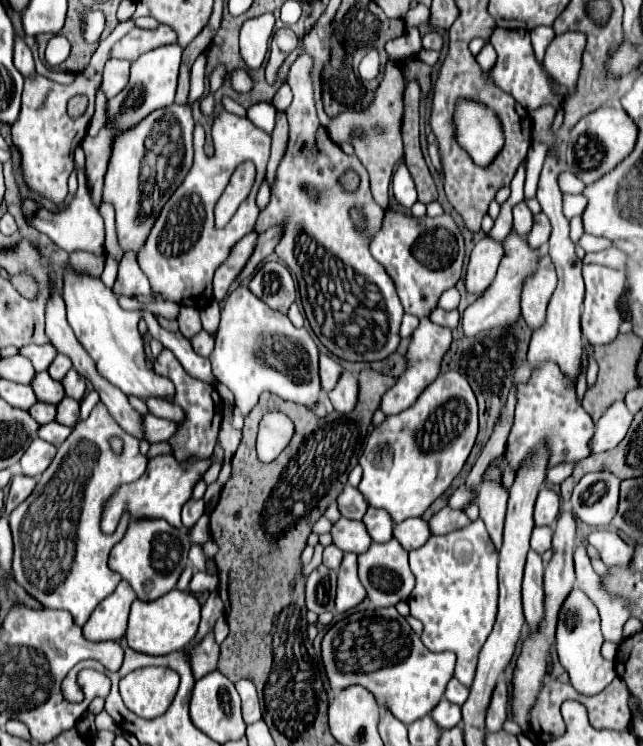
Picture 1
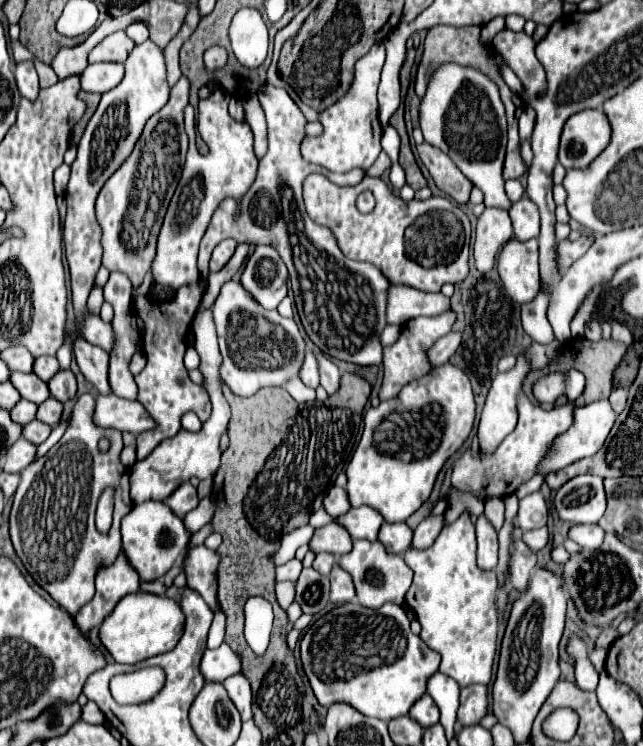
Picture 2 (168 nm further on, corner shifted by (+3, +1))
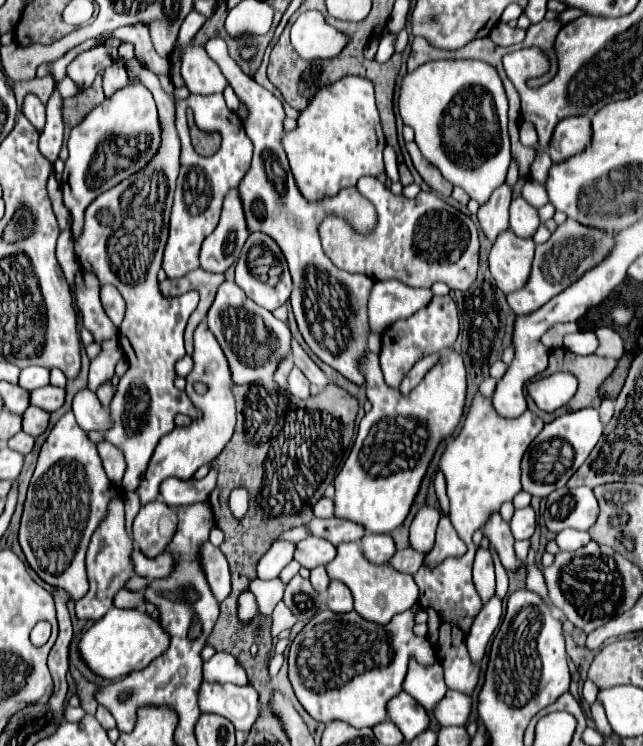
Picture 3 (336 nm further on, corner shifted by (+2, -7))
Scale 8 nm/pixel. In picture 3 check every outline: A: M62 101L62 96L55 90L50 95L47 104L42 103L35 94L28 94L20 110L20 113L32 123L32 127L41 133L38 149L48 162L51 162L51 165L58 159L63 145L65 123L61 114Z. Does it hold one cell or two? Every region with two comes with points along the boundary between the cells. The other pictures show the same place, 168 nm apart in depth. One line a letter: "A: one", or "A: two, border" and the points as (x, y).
A: two, border (45, 104), (44, 119), (42, 133)

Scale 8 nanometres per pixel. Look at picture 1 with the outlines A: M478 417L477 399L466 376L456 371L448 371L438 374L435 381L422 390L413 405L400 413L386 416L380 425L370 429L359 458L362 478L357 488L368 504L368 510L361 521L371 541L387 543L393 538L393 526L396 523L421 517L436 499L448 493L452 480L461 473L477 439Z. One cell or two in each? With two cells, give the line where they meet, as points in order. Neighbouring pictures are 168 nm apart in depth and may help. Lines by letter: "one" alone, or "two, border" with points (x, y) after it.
A: two, border (368, 506), (382, 508), (395, 523)

